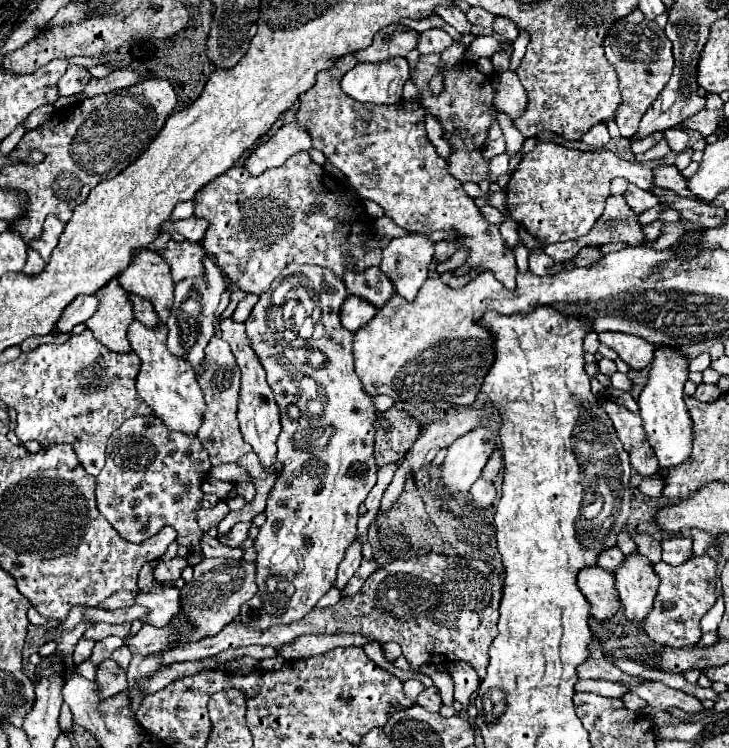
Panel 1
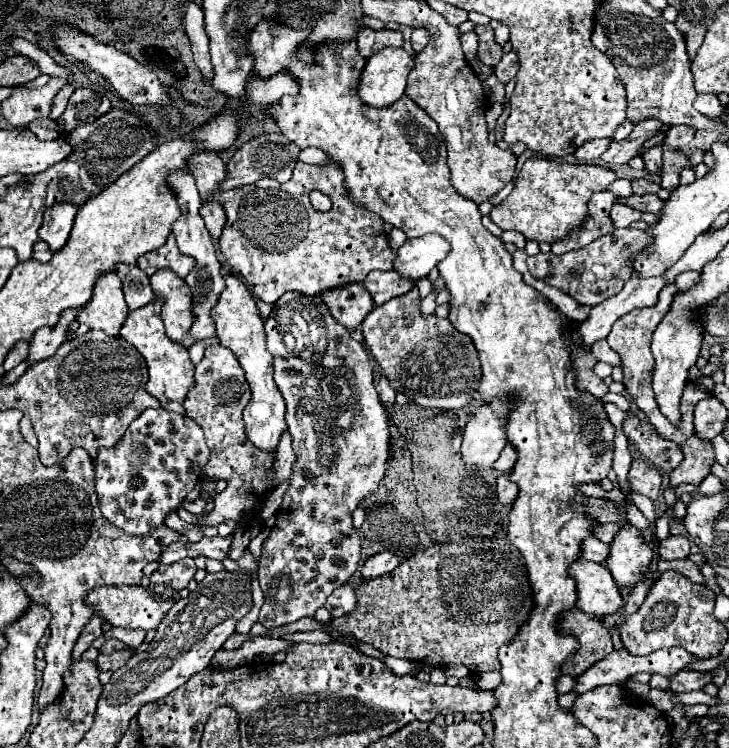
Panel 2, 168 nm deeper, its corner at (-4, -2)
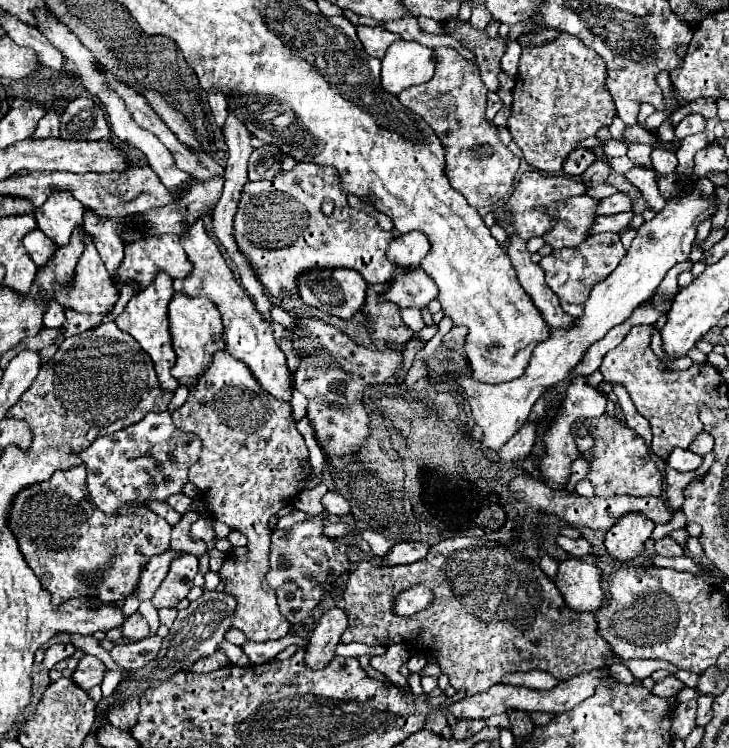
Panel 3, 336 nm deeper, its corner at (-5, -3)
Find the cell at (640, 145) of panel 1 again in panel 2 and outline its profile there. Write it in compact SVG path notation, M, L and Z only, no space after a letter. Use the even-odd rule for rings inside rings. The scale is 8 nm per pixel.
M654 145L648 151L644 151L642 159L644 159L648 171L652 171L652 173L660 171L662 169L662 145Z

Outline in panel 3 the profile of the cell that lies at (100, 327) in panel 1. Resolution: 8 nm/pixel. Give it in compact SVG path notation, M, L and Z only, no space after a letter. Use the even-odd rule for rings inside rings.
M85 236L85 252L73 274L73 290L69 294L57 294L55 300L83 314L107 314L115 306L117 288L89 236Z

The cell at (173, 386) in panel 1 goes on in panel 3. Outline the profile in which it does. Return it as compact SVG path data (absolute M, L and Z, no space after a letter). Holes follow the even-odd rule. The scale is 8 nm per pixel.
M159 272L155 276L155 280L147 288L143 288L141 294L137 294L137 298L129 300L125 310L115 318L115 324L119 326L119 330L131 334L141 344L141 348L151 356L163 390L175 390L179 386L177 380L171 376L171 368L175 364L175 352L171 346L171 332L169 332L169 310L167 310L171 298L175 294L171 284L173 284L173 280L169 278L169 274Z

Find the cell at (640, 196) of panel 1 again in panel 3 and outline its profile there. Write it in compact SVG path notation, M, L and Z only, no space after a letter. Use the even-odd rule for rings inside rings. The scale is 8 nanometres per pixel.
M621 212L621 214L613 214L613 216L597 216L591 226L591 234L619 232L621 228L625 228L629 224L631 218L633 218L633 212Z

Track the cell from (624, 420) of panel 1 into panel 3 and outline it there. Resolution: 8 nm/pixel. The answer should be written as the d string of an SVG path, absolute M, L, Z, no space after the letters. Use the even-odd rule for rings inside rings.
M677 448L677 450L673 450L669 454L669 458L665 460L665 464L669 464L671 468L675 468L679 472L689 472L689 470L699 468L703 464L703 458L697 456L697 454L693 454L693 452L689 452L689 450Z

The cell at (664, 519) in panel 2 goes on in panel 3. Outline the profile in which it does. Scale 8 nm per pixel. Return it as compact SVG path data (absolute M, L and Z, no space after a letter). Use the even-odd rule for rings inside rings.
M614 664L610 667L610 675L623 684L631 684L634 681L632 672L623 664Z

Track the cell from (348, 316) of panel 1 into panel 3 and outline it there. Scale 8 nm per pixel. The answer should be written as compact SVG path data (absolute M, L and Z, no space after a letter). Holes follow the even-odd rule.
M305 270L301 278L297 278L297 288L299 296L307 306L319 308L331 316L337 318L351 318L361 306L365 304L365 292L367 292L367 282L357 274L355 270Z

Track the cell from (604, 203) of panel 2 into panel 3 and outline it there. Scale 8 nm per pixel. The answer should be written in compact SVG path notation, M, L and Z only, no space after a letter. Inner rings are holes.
M577 196L569 198L569 202L561 202L561 206L557 206L557 226L553 226L553 230L549 230L543 240L551 248L579 246L585 238L589 238L597 204L599 200L591 196Z

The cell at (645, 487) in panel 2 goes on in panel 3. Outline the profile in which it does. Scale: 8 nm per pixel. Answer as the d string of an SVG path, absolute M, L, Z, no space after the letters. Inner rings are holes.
M603 414L599 418L587 418L583 422L583 426L589 426L589 436L595 440L595 444L587 452L581 452L581 458L585 458L589 462L587 480L593 484L595 494L599 498L611 498L611 496L637 496L637 498L641 498L641 496L659 496L661 494L663 476L661 476L655 460L649 456L645 440L633 428L629 428L621 418L609 416L609 414Z

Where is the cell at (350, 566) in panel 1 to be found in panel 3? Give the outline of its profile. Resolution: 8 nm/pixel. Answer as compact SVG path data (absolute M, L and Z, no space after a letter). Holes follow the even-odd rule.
M341 608L327 610L305 646L305 666L309 666L311 670L323 670L335 656L335 648L345 628L347 628L345 610Z

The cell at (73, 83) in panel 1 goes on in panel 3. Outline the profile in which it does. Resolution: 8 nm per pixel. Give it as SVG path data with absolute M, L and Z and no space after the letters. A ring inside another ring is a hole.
M57 112L45 114L45 116L39 120L37 130L35 130L35 134L33 134L31 138L33 138L33 140L57 138L57 136L59 136L59 118L61 118L61 114L57 114Z

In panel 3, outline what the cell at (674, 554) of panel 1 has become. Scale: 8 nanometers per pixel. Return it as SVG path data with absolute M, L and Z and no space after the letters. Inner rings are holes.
M665 536L655 542L655 552L661 556L681 556L683 548L671 536Z

